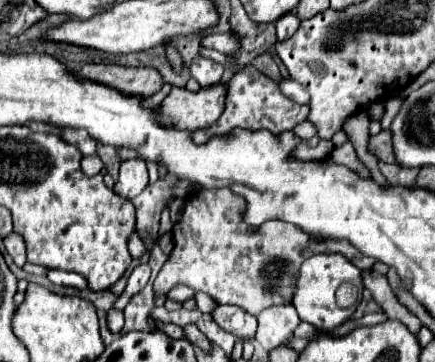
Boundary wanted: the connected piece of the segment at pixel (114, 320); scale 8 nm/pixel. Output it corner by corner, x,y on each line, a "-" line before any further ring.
108,309
106,319
108,319
108,329
110,329
112,333
120,333
120,331
122,331
122,327
124,327
124,313
122,313
122,311

